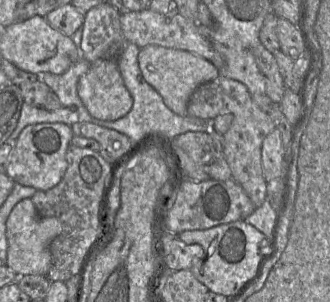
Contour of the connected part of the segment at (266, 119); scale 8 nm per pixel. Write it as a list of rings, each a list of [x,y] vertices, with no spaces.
[[[219,75],[196,88],[188,101],[187,114],[209,122],[222,114],[233,115],[230,127],[222,135],[224,156],[232,179],[243,188],[253,205],[260,207],[267,199],[267,182],[263,175],[261,159],[262,142],[276,129],[269,113],[262,111],[255,104],[244,84]]]

